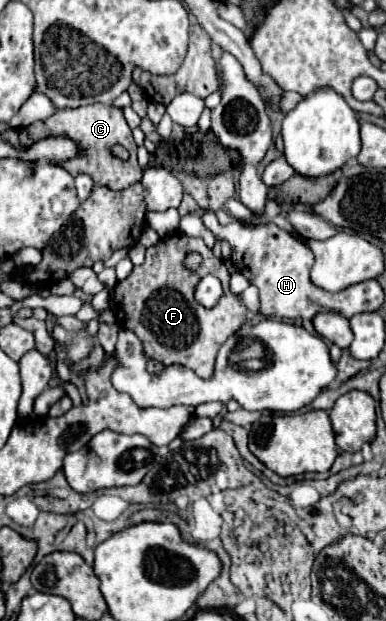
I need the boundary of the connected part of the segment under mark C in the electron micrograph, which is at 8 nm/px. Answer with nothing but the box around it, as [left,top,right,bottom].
[19,103,143,189]

